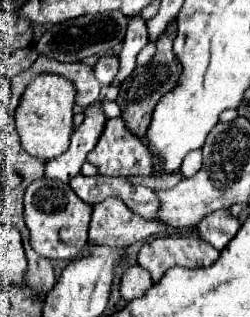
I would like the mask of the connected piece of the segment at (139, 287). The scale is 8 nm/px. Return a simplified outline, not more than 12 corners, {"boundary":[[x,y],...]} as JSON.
{"boundary":[[140,265],[122,275],[120,295],[126,301],[144,297],[152,279]]}

